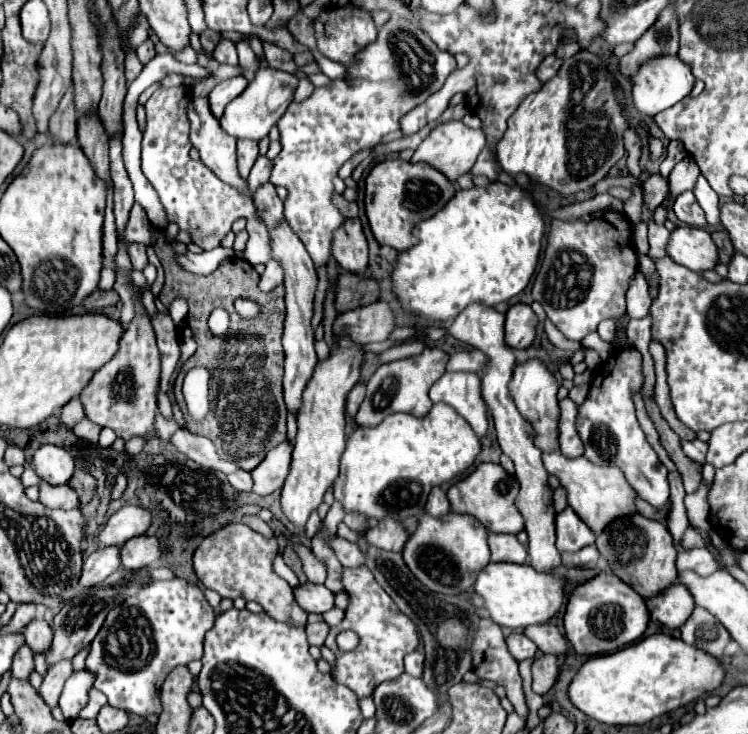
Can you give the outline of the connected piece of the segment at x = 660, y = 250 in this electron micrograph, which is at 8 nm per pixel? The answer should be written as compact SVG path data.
M650 218L648 222L648 244L650 244L650 250L648 250L648 256L652 260L658 260L660 256L664 256L664 246L668 242L668 230L664 228L664 224L654 224L654 220Z

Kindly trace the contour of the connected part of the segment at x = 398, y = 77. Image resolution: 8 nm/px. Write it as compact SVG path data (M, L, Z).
M392 16L380 30L378 38L362 48L356 54L356 62L346 66L346 78L332 80L328 86L314 88L312 96L302 102L292 102L286 114L278 122L280 130L280 144L282 152L274 160L274 170L270 176L272 184L284 186L288 190L288 198L284 202L284 216L290 228L298 234L304 242L306 250L310 252L314 266L320 268L330 260L332 252L332 236L344 224L344 216L332 202L334 198L334 178L338 170L362 150L372 150L380 144L380 140L390 132L400 132L400 116L410 112L412 108L424 104L428 96L438 92L444 86L444 80L456 70L456 58L450 52L444 52L432 44L432 40L410 20Z

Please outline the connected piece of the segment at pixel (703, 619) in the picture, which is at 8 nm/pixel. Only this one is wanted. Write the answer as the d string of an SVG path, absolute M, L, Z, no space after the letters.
M696 608L692 612L692 616L688 618L688 622L680 628L682 632L682 640L694 648L700 648L704 652L708 652L714 658L720 658L730 634L728 630L704 608Z

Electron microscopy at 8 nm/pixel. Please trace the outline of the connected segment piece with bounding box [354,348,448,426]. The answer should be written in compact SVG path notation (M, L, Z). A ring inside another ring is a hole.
M424 348L422 354L382 364L366 384L366 398L356 414L358 426L378 426L386 416L396 412L408 412L416 418L422 418L430 412L432 402L428 398L430 386L446 372L448 354L438 348Z

